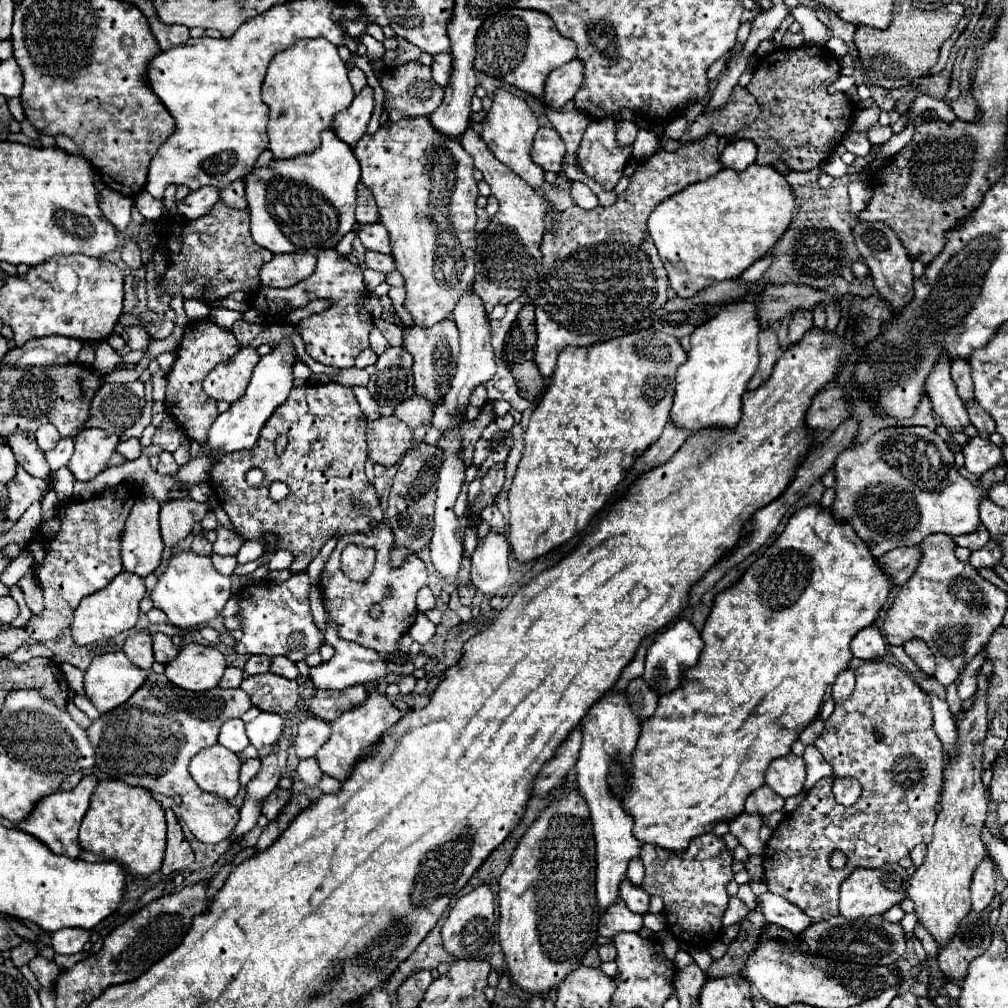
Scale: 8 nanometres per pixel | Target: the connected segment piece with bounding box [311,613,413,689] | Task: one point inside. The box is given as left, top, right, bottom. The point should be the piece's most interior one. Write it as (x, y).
(352, 664)

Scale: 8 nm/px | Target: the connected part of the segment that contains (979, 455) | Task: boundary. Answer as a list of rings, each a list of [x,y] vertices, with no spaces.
[[[973,437],[963,447],[963,455],[965,455],[967,471],[971,471],[975,475],[983,475],[987,471],[993,471],[993,467],[1005,465],[1003,449],[983,437]]]

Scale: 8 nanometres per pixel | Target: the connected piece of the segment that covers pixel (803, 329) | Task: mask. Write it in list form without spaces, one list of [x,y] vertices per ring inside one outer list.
[[[801,309],[801,311],[797,311],[797,313],[793,315],[793,319],[791,319],[791,325],[789,325],[789,339],[791,339],[793,343],[801,341],[803,335],[805,335],[807,331],[811,331],[813,327],[815,327],[815,325],[813,325],[813,313]]]

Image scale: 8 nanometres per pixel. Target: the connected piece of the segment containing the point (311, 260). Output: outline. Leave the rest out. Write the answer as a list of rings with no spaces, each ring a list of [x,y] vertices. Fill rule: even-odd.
[[[307,253],[275,255],[261,267],[261,283],[267,287],[291,287],[309,277],[315,269],[315,257]]]

